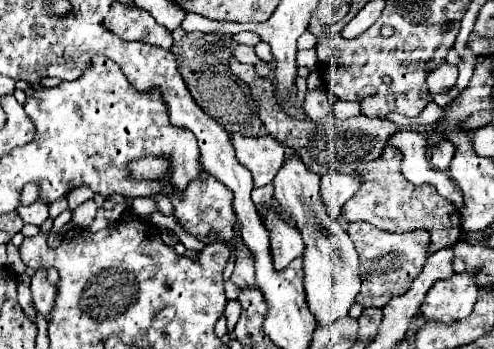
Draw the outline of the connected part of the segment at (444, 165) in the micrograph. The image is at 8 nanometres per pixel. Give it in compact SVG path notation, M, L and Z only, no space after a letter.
M440 141L440 143L432 149L432 153L430 153L430 163L432 163L432 167L438 169L438 171L446 171L446 169L450 167L450 161L452 161L454 153L456 153L456 145L454 145L452 141Z

